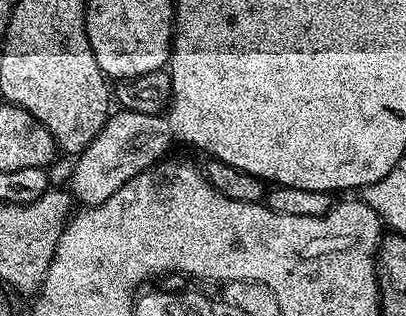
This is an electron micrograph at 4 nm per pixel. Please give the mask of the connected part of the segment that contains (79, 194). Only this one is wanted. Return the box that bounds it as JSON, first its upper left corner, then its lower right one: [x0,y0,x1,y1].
[70,110,176,206]

